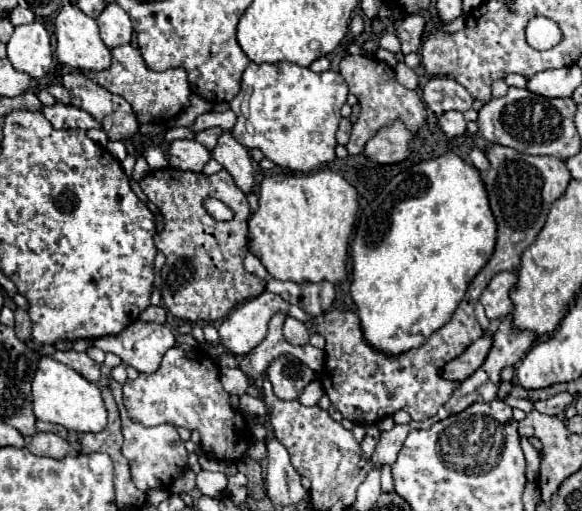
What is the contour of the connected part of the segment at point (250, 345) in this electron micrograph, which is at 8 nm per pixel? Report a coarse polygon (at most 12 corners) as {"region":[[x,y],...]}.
{"region":[[263,291],[221,323],[221,343],[247,355],[265,339],[275,311],[309,323],[301,307]]}

